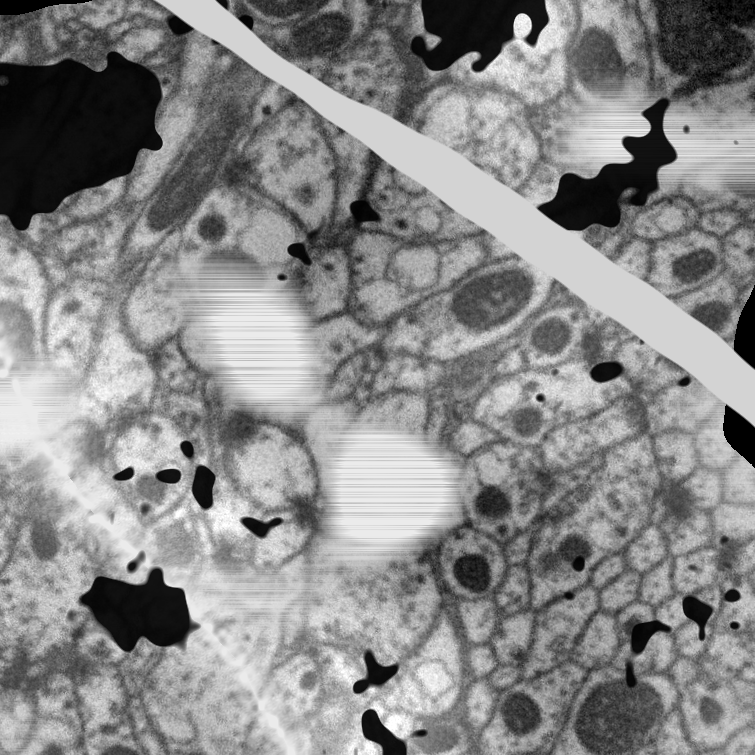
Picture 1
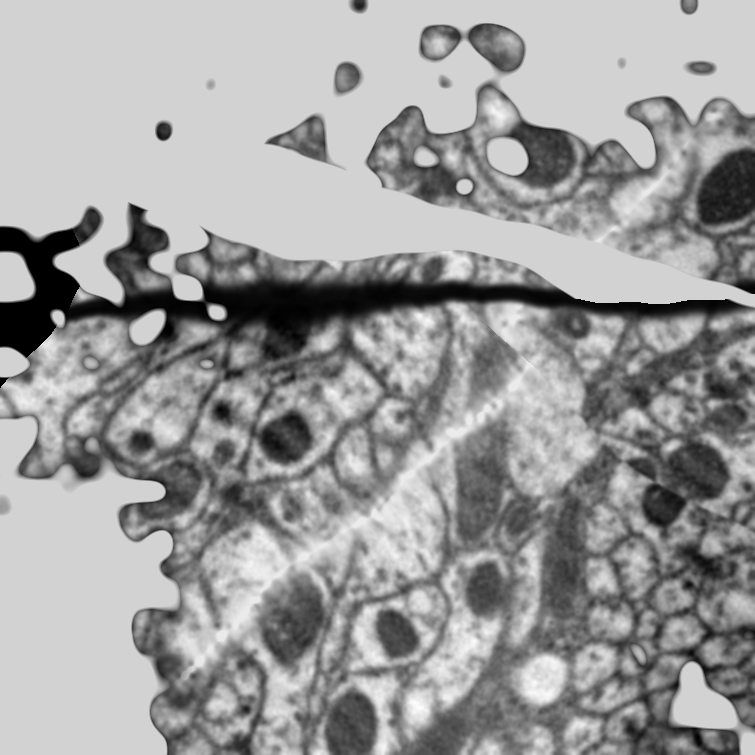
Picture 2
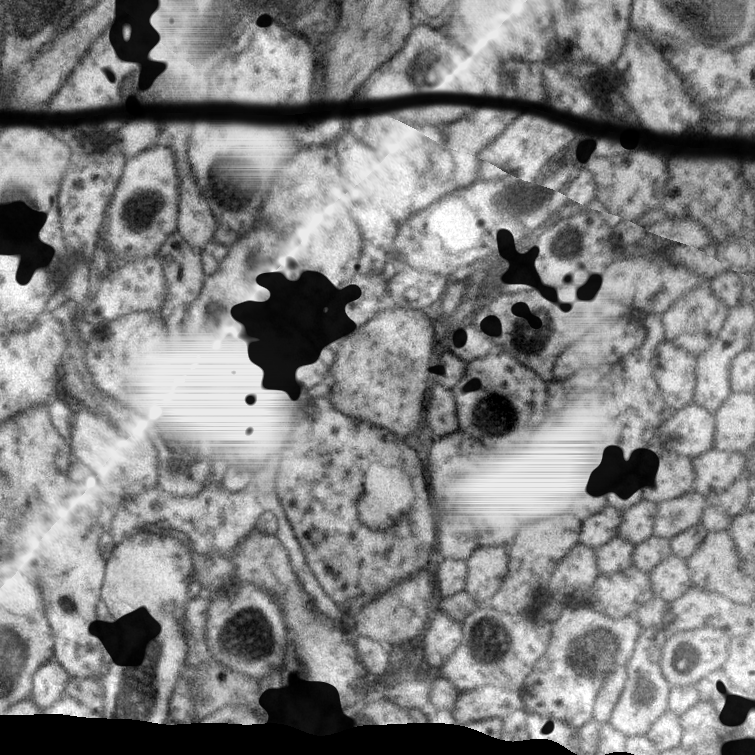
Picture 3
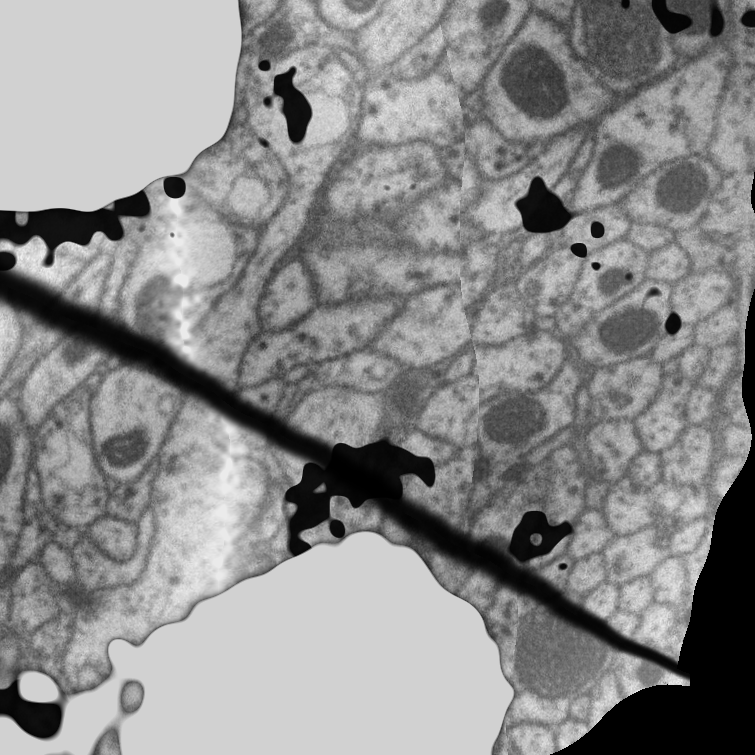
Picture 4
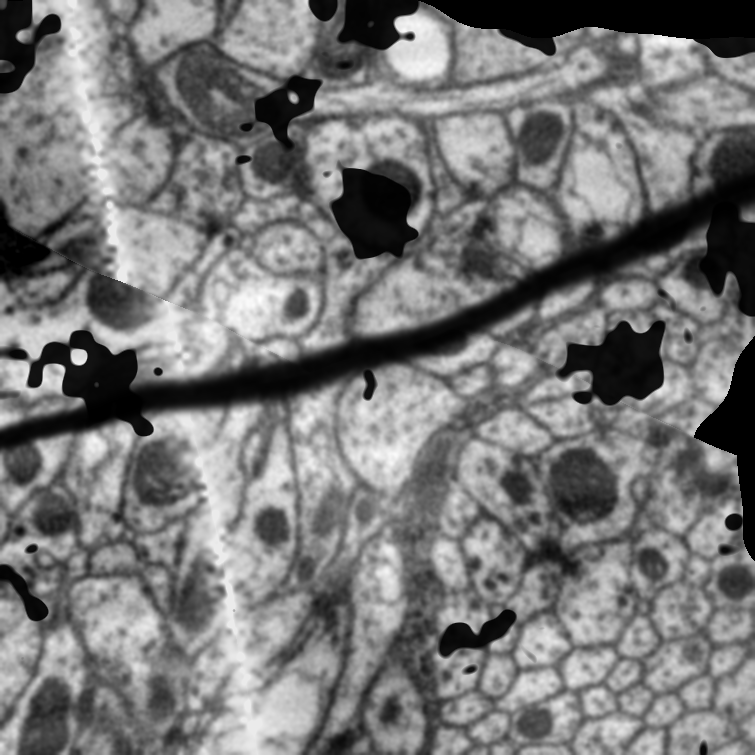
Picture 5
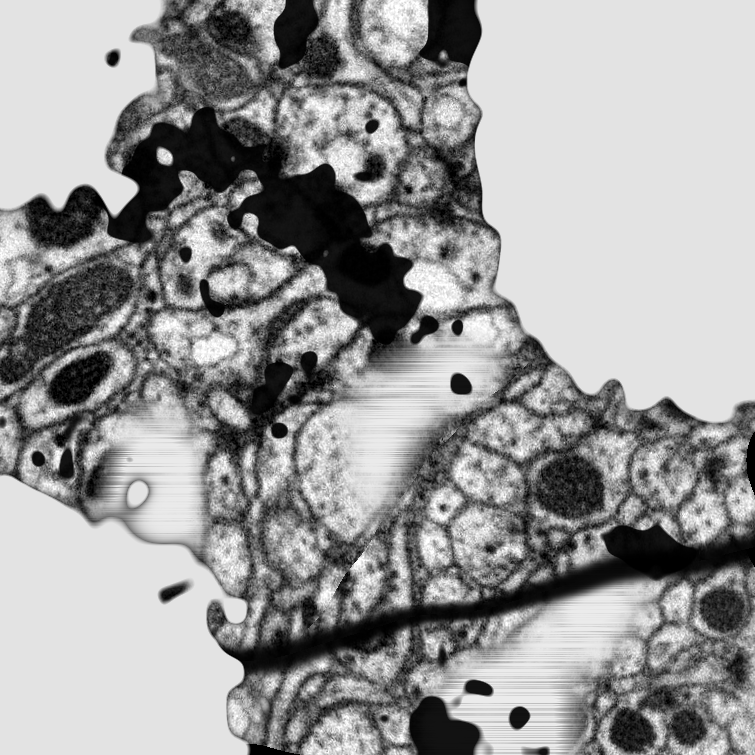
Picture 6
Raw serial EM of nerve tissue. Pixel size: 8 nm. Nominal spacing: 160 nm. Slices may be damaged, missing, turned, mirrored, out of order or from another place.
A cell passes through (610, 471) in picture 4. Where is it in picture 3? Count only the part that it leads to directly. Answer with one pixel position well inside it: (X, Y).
(675, 371)

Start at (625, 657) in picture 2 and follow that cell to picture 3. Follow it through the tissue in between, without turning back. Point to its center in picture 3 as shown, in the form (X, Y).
(488, 568)

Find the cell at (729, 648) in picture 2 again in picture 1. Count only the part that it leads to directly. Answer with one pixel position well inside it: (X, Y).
(624, 590)

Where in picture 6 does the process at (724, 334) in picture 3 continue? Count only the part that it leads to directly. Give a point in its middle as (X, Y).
(705, 516)

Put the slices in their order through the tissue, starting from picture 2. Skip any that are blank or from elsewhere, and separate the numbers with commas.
2, 5, 6, 4, 1, 3

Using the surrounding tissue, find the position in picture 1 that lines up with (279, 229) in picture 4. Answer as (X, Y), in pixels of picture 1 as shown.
(337, 224)

